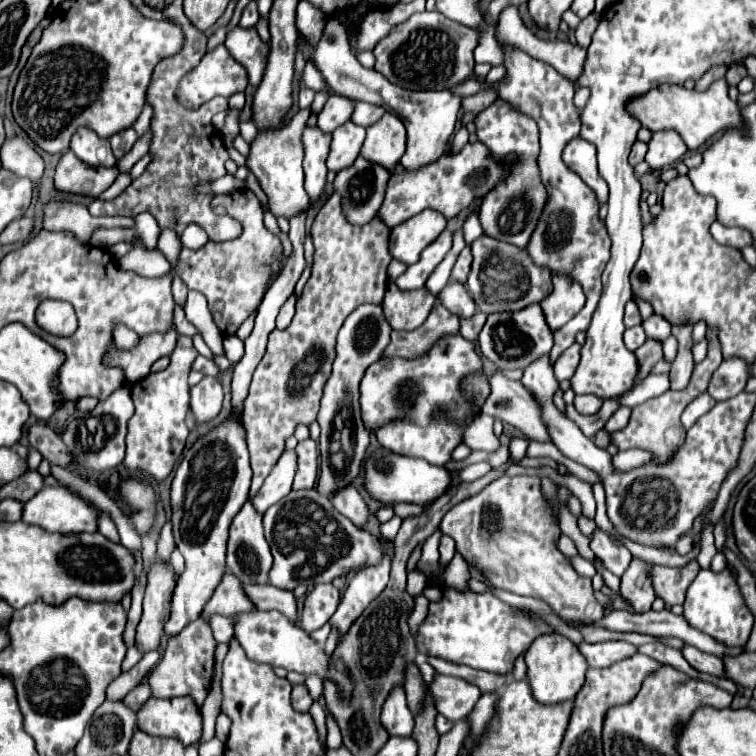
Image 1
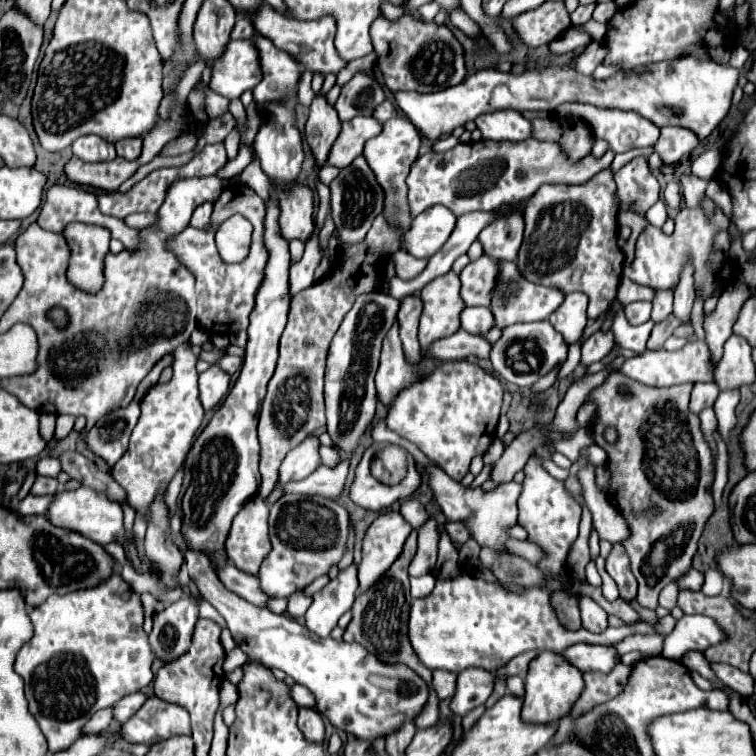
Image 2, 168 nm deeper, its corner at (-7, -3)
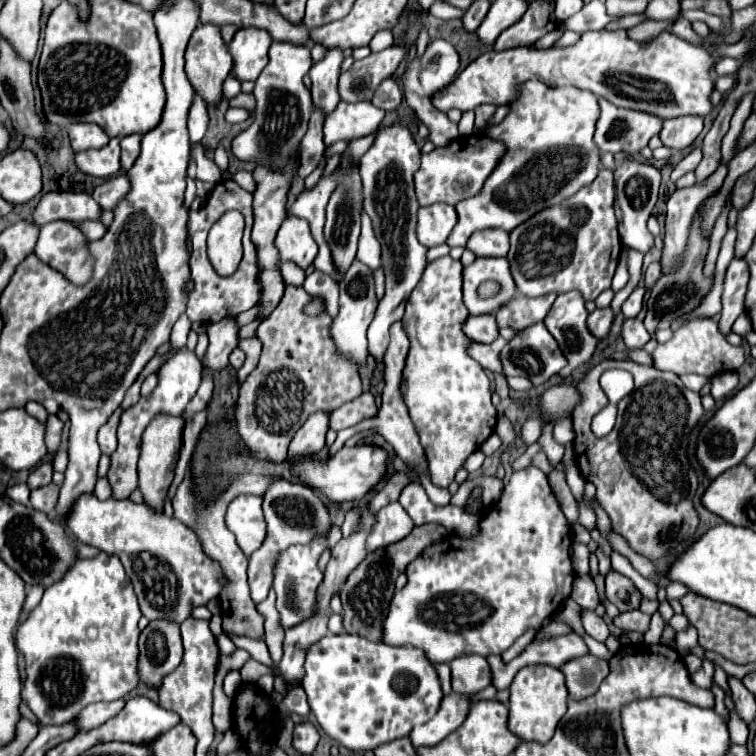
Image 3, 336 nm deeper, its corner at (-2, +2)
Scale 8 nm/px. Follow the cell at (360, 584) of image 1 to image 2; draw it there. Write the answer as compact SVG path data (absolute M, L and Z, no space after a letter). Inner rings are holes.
M399 511L381 513L367 529L363 539L363 559L359 563L361 591L371 587L399 557L411 525Z

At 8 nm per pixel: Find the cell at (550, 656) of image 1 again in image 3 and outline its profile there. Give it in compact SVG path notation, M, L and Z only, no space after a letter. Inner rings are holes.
M546 664L526 666L516 674L510 686L510 704L508 704L510 730L522 740L536 740L544 744L552 738L556 724L566 714L566 702L568 702L568 688L560 668L552 668Z

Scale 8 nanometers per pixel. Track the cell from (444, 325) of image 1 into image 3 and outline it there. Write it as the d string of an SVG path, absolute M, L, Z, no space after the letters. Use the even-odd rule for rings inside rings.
M496 338L494 342L490 344L480 344L480 342L470 342L468 346L468 354L478 360L482 364L482 368L494 372L494 374L500 374L500 360L498 360L498 354L502 350L502 346L506 346L506 340L504 338Z

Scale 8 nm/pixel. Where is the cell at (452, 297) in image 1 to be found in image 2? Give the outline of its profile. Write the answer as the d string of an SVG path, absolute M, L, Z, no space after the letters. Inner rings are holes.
M465 307L461 313L461 329L471 335L485 335L495 325L493 313L485 307Z

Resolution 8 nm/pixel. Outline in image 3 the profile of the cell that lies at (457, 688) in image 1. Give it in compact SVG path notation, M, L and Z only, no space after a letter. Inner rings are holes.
M472 654L456 658L452 664L452 690L462 696L474 696L492 684L492 672L484 656Z

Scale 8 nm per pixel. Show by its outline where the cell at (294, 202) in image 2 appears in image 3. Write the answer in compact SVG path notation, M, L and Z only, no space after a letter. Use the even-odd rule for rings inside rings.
M288 216L282 222L276 236L276 248L282 260L292 260L302 268L308 268L318 252L308 222L298 216Z

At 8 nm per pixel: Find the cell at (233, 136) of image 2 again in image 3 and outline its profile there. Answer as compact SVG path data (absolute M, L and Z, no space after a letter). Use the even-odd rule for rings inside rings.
M228 108L226 116L224 116L224 120L226 120L228 124L238 124L238 122L248 120L248 118L250 118L250 114L248 114L246 110L242 110L242 108Z

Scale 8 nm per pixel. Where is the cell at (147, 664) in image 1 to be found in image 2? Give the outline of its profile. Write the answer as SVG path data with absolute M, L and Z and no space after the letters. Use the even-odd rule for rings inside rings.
M111 709L97 711L97 713L89 719L89 723L85 723L85 727L83 727L81 733L85 733L85 735L89 735L89 733L101 733L101 731L105 731L105 727L107 727L109 723L111 723Z

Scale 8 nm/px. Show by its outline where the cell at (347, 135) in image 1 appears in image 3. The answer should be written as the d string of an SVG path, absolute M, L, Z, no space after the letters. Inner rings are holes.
M340 102L338 108L324 120L324 144L332 146L338 140L352 142L356 138L374 134L382 118L384 110L372 106L370 102Z

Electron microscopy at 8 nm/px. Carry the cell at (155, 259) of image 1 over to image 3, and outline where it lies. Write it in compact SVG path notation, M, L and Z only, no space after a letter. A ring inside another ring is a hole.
M50 190L40 196L40 204L34 210L34 220L38 226L44 226L54 220L100 220L102 208L86 192L68 192L68 190Z

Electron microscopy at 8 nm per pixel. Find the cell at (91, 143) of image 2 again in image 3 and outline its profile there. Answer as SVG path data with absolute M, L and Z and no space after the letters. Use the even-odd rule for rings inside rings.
M72 124L70 126L70 144L72 144L74 152L102 148L108 144L108 140L110 138L96 124Z

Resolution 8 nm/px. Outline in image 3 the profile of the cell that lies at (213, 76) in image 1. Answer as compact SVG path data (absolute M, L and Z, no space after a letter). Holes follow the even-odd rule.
M240 28L234 34L232 42L228 44L228 50L234 58L232 76L240 82L256 80L268 62L268 46L270 44L272 44L272 38L266 30Z

